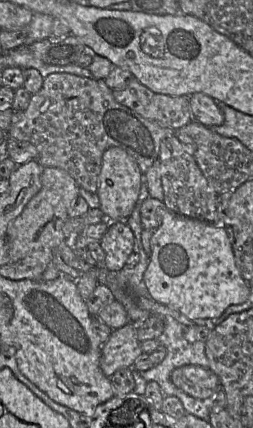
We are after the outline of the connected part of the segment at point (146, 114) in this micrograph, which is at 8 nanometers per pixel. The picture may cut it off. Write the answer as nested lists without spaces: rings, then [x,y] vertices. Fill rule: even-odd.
[[[137,79],[123,90],[113,90],[115,100],[142,117],[177,130],[193,120],[188,96],[155,93]]]

